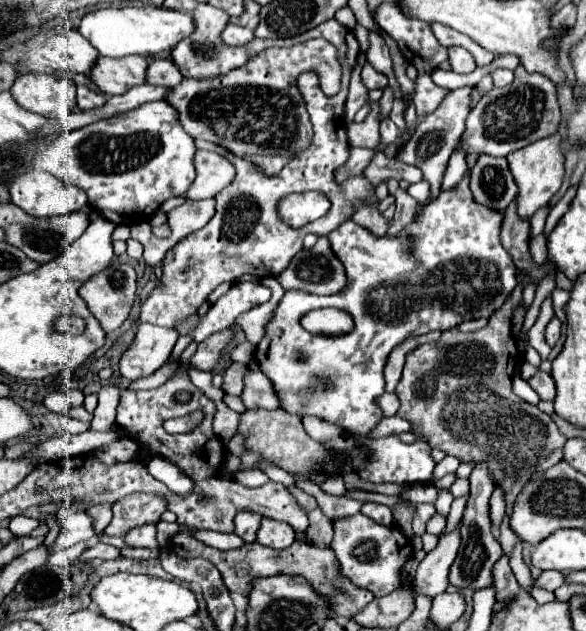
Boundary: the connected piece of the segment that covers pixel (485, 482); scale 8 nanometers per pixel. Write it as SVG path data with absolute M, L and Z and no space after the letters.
M476 464L470 474L470 498L462 516L462 544L458 550L458 556L450 568L450 584L458 590L470 588L470 590L482 590L492 584L492 566L498 562L498 548L500 542L492 536L492 524L488 518L488 498L494 490L494 478L490 476L490 470L486 470L486 464Z

